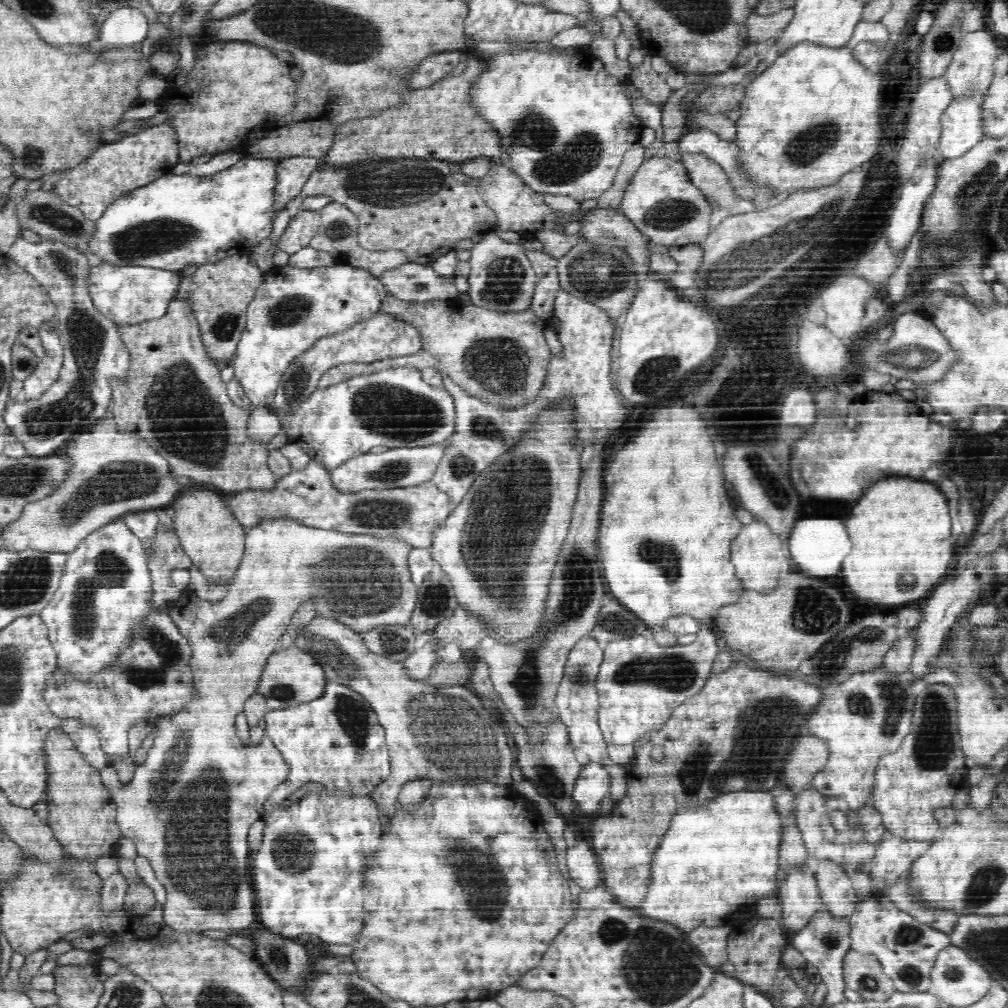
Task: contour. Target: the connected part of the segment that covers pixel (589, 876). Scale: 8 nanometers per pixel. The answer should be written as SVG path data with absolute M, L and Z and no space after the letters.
M576 839L567 856L568 873L576 885L584 891L602 886L602 873L588 840Z

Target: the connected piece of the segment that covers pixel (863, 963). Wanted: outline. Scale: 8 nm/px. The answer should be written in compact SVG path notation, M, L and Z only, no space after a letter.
M848 950L842 972L845 986L860 994L864 1001L884 1002L896 992L892 979L883 973L883 966L873 954Z

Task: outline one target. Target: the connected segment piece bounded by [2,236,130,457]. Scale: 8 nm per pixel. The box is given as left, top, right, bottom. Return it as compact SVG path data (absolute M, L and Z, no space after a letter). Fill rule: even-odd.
M22 236L10 246L10 258L29 272L54 301L58 332L63 344L63 363L58 379L40 398L22 403L8 402L2 412L9 432L31 457L48 457L63 452L76 434L87 432L112 406L112 378L124 378L128 372L129 350L122 341L119 326L102 316L87 294L88 257L62 241L41 239L32 243Z

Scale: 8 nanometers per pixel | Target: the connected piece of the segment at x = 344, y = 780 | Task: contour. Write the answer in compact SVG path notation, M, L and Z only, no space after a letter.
M326 682L323 694L310 702L284 710L268 710L265 736L281 751L289 765L289 776L275 787L263 806L264 815L281 805L304 784L319 782L328 791L344 790L370 795L391 773L385 729L371 704L356 690L342 683Z

